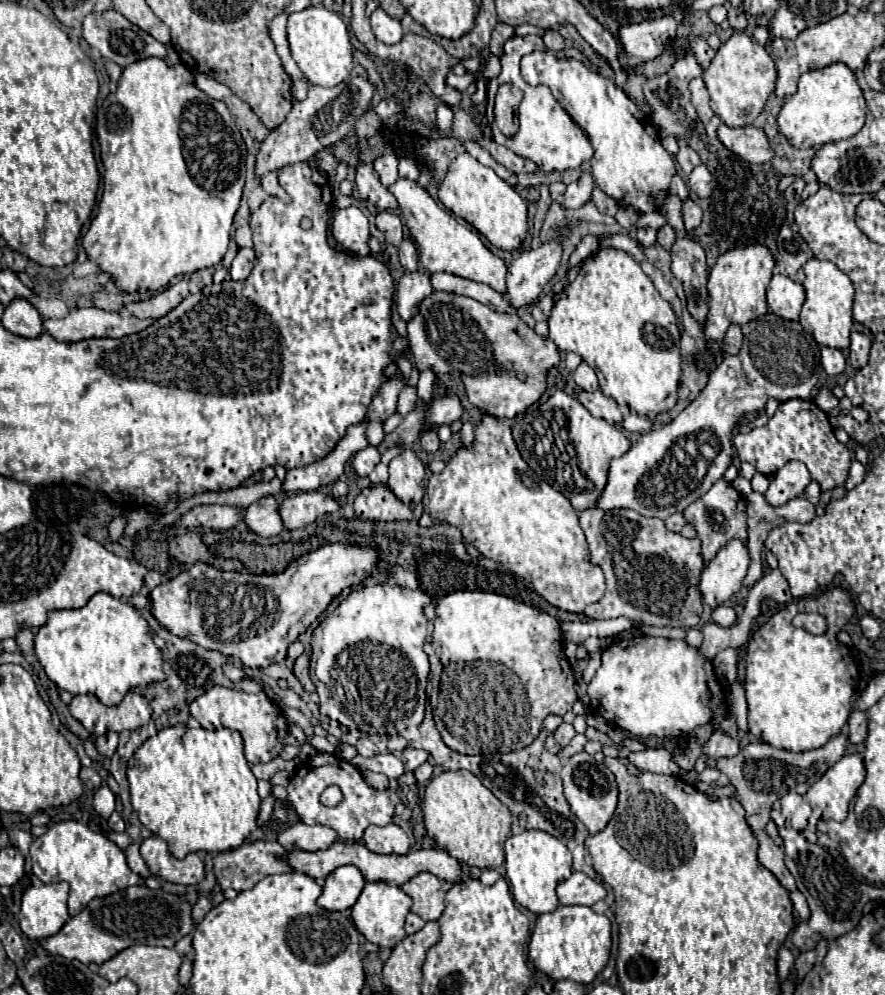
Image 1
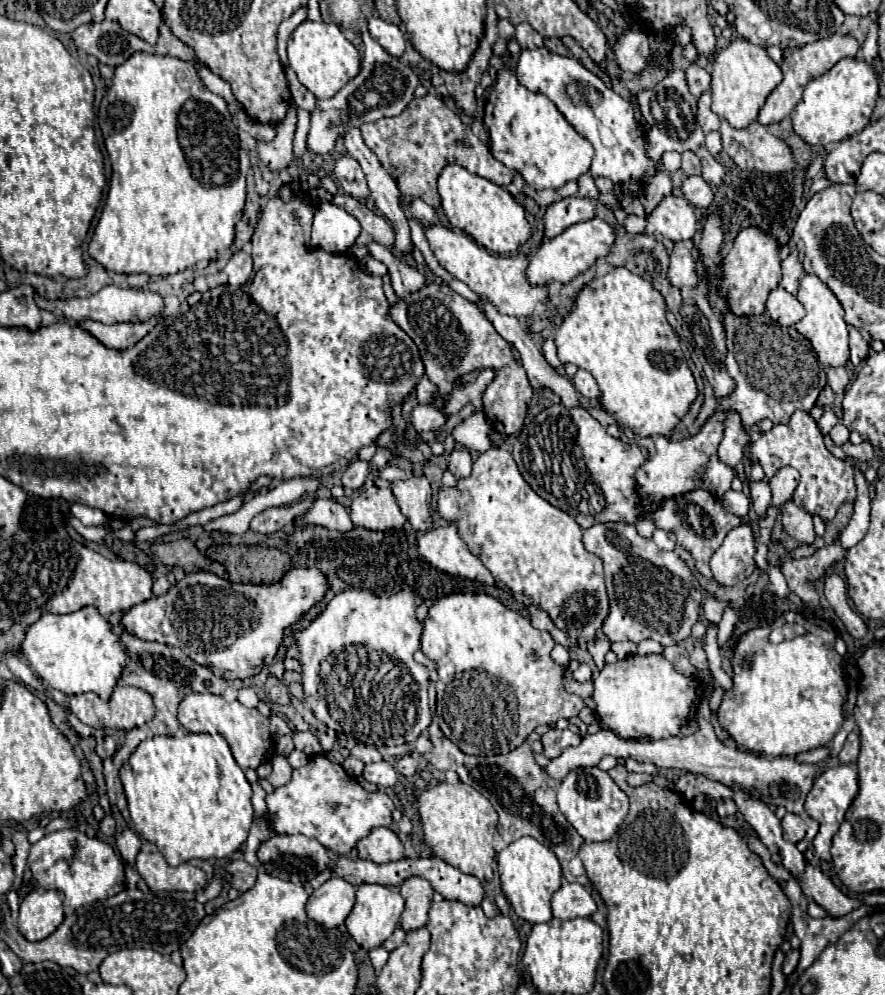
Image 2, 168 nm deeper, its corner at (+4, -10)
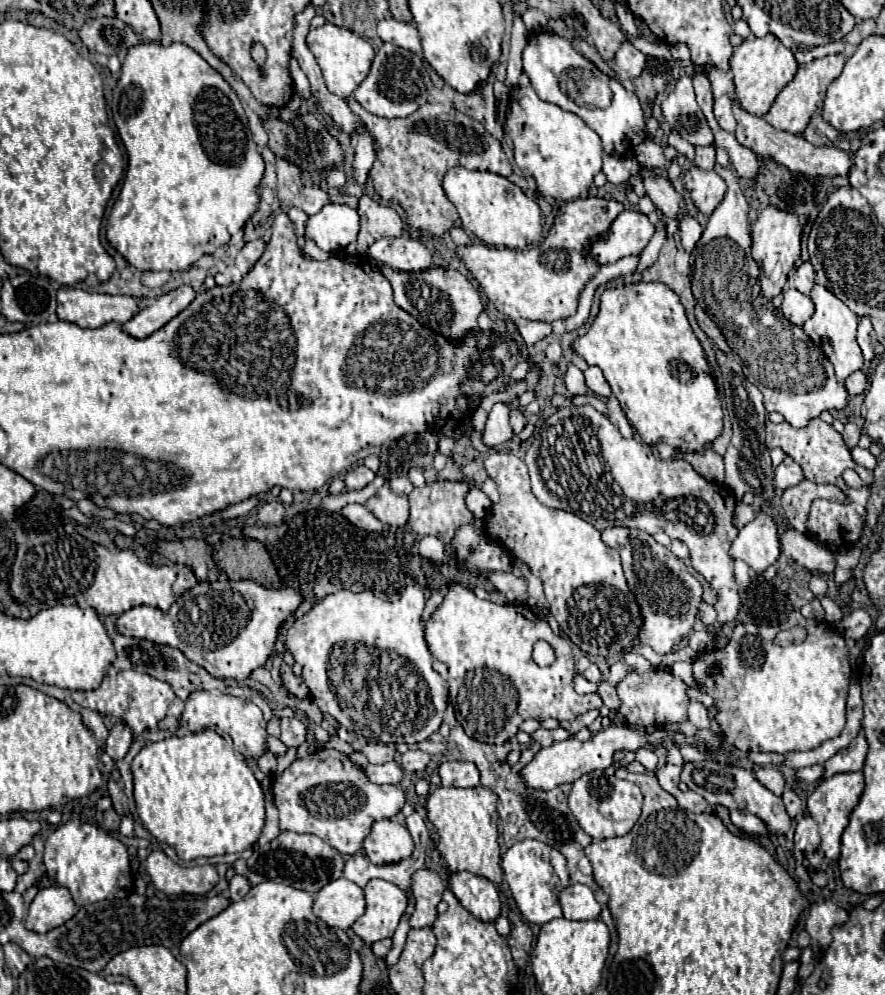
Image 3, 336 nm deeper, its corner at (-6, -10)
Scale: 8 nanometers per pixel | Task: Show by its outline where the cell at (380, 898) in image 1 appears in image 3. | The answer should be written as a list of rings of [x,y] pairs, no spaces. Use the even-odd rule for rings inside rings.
[[[372,879],[364,887],[366,913],[352,925],[354,933],[368,945],[392,937],[406,909],[406,893],[384,879]]]

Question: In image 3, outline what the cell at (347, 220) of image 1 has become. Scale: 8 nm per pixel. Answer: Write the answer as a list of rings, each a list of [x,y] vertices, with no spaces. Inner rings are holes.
[[[324,205],[320,213],[306,223],[306,235],[316,241],[322,251],[350,245],[360,231],[358,211],[348,205]]]

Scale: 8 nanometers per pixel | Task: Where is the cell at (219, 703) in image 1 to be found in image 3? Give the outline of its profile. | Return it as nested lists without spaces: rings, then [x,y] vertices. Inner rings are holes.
[[[194,691],[188,701],[186,709],[180,715],[180,725],[188,731],[204,731],[204,729],[216,729],[220,733],[228,733],[234,741],[234,749],[242,753],[246,759],[260,759],[264,753],[268,753],[268,731],[266,721],[262,717],[262,711],[252,701],[242,701],[232,695],[214,695],[208,691]]]

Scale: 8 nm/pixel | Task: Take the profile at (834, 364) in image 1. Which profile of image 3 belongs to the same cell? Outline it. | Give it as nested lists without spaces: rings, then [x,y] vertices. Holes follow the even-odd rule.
[[[856,371],[856,373],[852,373],[852,375],[846,379],[846,389],[848,389],[848,395],[850,395],[850,397],[864,393],[866,385],[868,385],[868,377],[866,377],[862,371]]]

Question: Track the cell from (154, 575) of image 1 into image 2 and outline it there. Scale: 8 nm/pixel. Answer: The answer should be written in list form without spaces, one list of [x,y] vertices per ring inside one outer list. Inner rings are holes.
[[[168,571],[164,577],[154,578],[152,592],[155,596],[163,595],[174,585],[174,583],[176,583],[174,573]]]

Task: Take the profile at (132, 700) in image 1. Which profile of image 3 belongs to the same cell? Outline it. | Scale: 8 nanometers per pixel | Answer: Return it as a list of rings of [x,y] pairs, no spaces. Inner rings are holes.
[[[118,671],[118,673],[108,673],[102,685],[94,691],[72,691],[72,699],[86,709],[98,711],[102,717],[112,715],[120,721],[126,721],[134,729],[134,733],[142,733],[144,729],[154,729],[158,721],[166,717],[168,707],[172,705],[176,695],[168,683],[158,681],[146,673]]]

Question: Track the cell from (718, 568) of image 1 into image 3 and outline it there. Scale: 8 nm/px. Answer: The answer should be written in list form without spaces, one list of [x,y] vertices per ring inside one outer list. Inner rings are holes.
[[[758,513],[740,529],[730,547],[730,557],[744,561],[756,575],[774,565],[780,557],[776,521],[768,513]]]

